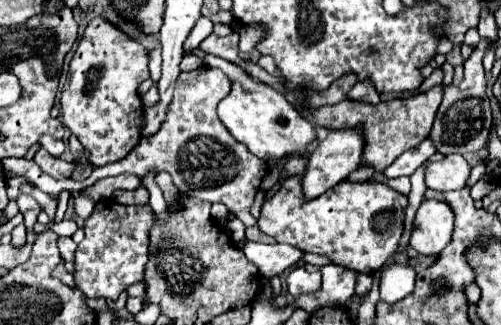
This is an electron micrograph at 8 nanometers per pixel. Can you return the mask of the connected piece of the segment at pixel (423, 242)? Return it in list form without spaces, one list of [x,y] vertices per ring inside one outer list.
[[[424,198],[412,224],[410,246],[424,256],[438,254],[450,242],[454,230],[454,212],[444,200]]]

